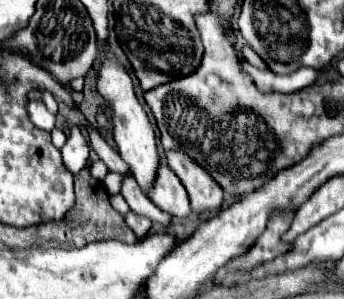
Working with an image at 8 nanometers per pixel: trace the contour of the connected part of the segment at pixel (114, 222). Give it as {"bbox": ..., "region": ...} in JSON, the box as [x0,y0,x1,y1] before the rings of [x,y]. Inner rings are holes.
{"bbox":[65,162,137,248],"region":[[[89,162],[79,174],[75,174],[77,204],[73,206],[73,210],[69,210],[69,212],[65,214],[67,226],[71,228],[71,230],[67,228],[65,232],[71,232],[71,236],[73,236],[71,246],[73,246],[73,248],[81,248],[81,246],[85,246],[85,244],[89,244],[89,242],[111,240],[111,238],[123,240],[123,242],[135,242],[135,240],[137,240],[135,234],[127,228],[123,216],[113,210],[113,206],[109,204],[109,194],[107,194],[107,190],[105,190],[105,186],[91,176],[89,168],[91,168],[91,162]],[[83,208],[85,208],[85,210],[83,210]],[[69,222],[71,222],[71,224],[69,224]]]}

